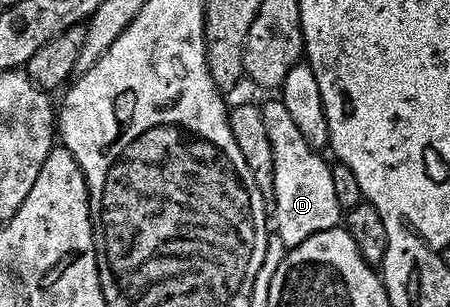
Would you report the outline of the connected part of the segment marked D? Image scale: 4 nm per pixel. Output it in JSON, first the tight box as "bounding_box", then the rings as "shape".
{"bounding_box":[263,98,343,249],"shape":[[[273,98],[269,105],[264,105],[263,113],[274,162],[274,202],[271,212],[273,216],[277,215],[275,232],[282,239],[284,247],[290,249],[311,238],[311,234],[338,227],[343,220],[343,211],[335,198],[330,165],[325,164],[318,149],[312,148],[303,138],[280,99]]]}

